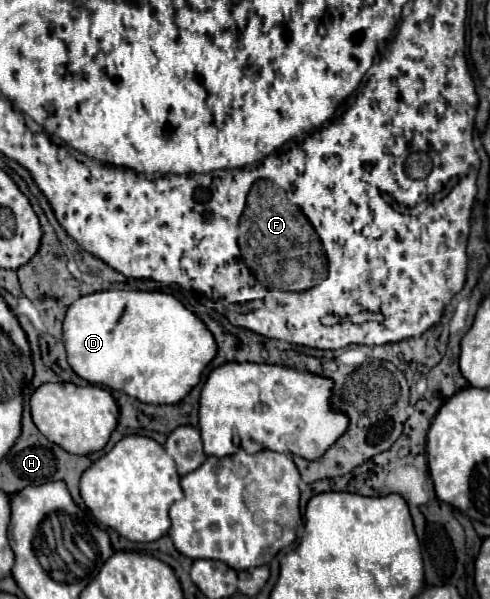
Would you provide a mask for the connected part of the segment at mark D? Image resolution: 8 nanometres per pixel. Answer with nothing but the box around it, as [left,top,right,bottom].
[64,290,216,404]

